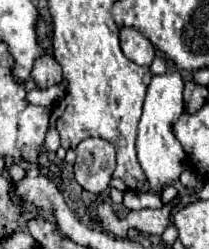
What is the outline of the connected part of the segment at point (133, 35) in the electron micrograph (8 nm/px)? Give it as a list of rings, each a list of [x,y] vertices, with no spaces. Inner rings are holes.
[[[122,27],[120,29],[120,47],[124,55],[138,63],[138,65],[150,65],[154,59],[154,45],[134,27]]]

